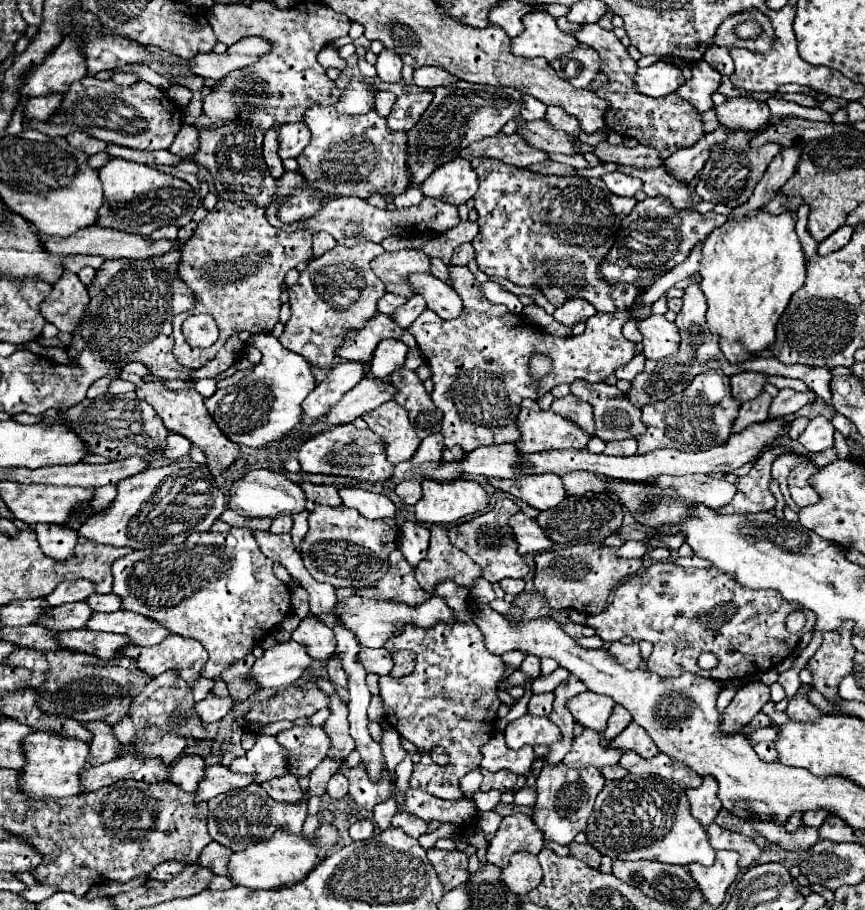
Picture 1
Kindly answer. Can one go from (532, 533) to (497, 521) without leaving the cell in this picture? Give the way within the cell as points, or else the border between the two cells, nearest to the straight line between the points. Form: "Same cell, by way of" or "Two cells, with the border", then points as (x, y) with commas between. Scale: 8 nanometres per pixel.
Two cells, with the border (520, 511), (509, 519), (508, 524), (512, 529), (513, 537), (516, 539), (517, 551), (523, 556)

